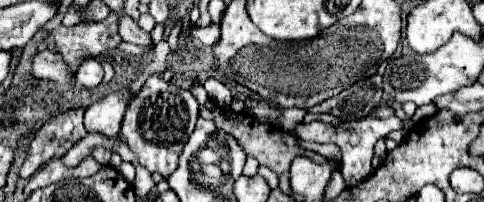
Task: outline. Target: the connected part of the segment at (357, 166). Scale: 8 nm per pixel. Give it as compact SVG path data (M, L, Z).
M393 116L393 118L365 118L365 120L351 120L339 126L331 126L331 124L323 124L319 120L313 120L309 124L299 122L295 126L295 134L305 140L305 142L317 142L317 144L327 144L327 142L335 142L339 144L341 152L343 152L343 160L341 160L341 174L347 182L347 186L359 184L361 180L367 180L373 174L373 166L371 166L371 158L373 158L373 146L379 138L387 136L391 130L403 130L405 128L405 120Z

